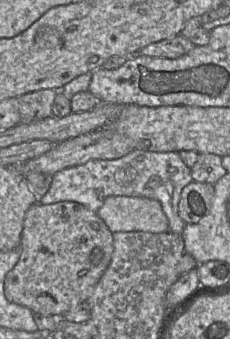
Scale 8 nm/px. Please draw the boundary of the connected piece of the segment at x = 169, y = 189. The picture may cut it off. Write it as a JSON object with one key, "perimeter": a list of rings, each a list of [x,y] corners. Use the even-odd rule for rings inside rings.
{"perimeter":[[[134,149],[114,160],[90,160],[85,164],[56,172],[40,204],[73,201],[97,213],[108,196],[145,197],[160,202],[168,219],[169,232],[182,235],[185,222],[178,214],[182,189],[192,182],[191,169],[185,165],[178,152],[153,152]]]}

